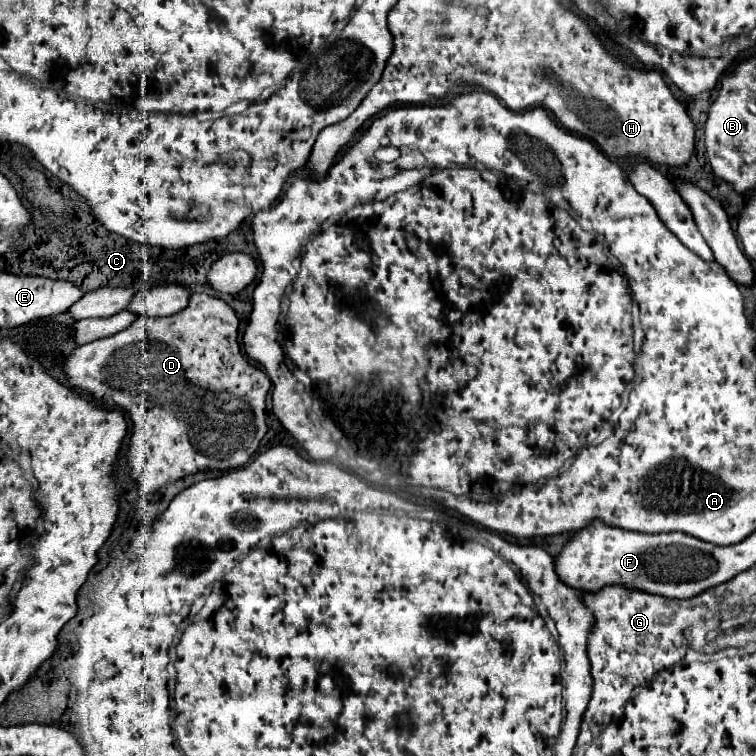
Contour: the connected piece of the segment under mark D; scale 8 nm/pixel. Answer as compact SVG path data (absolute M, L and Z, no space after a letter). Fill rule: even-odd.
M193 294L183 312L163 318L135 320L135 324L123 332L77 346L65 360L65 374L69 376L73 388L87 390L101 404L117 406L131 414L133 438L127 464L133 468L141 496L149 496L157 488L177 478L195 474L197 470L239 468L257 452L267 432L265 396L271 388L271 380L261 368L249 364L249 360L241 354L237 328L239 318L225 300L209 294ZM239 384L245 384L243 388L247 390L237 392Z

